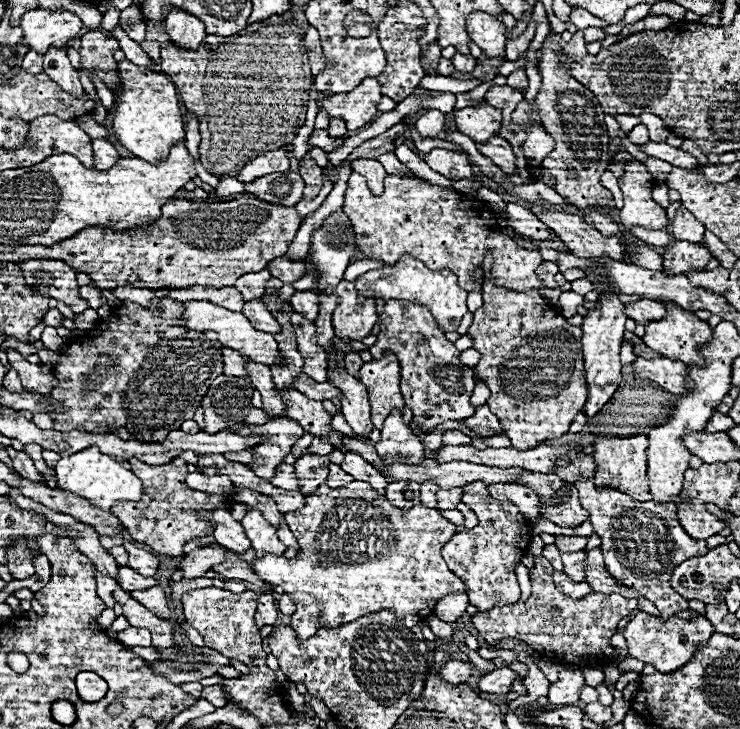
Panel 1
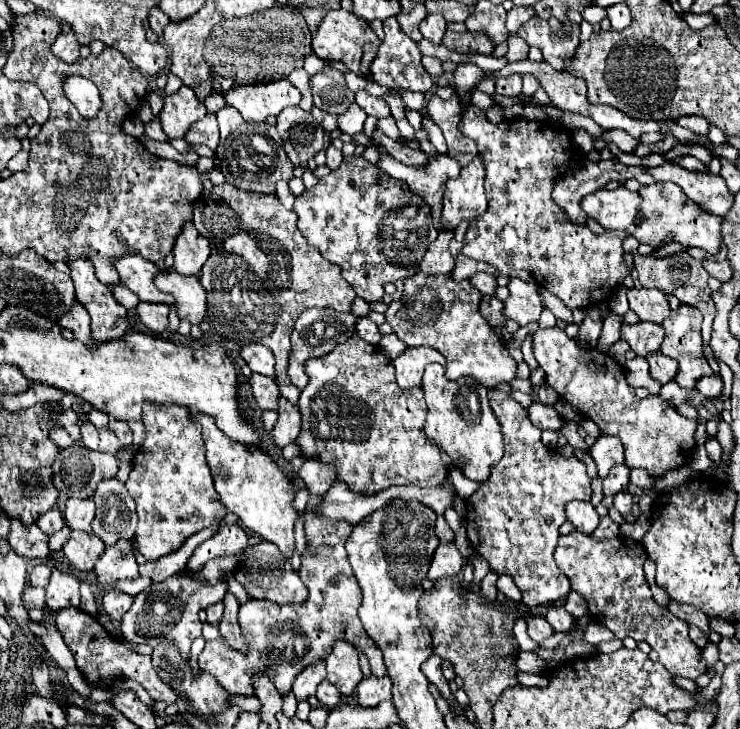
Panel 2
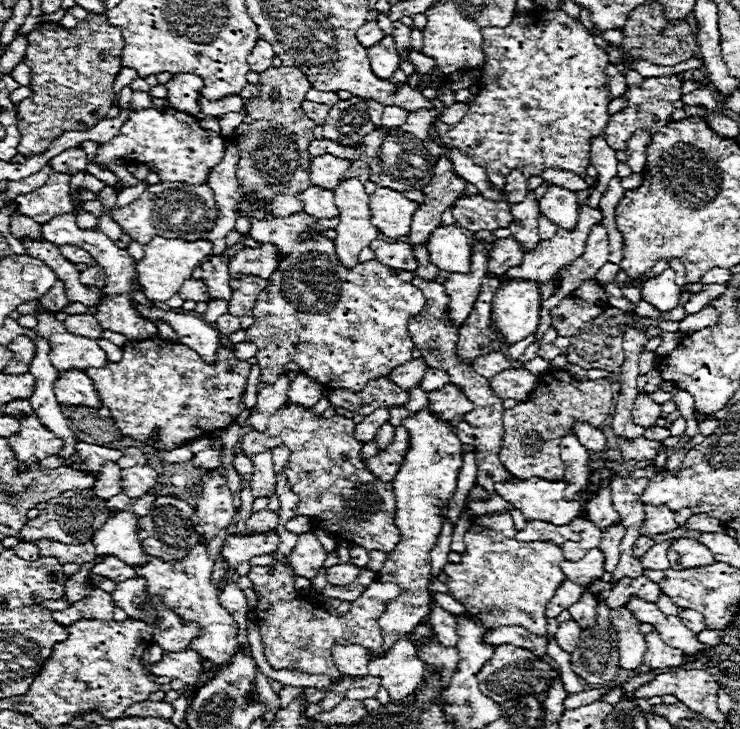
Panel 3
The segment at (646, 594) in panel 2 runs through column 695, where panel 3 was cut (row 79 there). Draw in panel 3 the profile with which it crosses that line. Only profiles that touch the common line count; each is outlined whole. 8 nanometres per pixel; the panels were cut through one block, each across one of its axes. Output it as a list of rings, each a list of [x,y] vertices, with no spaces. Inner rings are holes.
[[[672,74],[672,76],[654,76],[654,78],[644,78],[644,82],[640,86],[626,86],[624,96],[626,96],[626,106],[612,114],[608,120],[608,126],[604,128],[602,136],[608,142],[610,148],[614,148],[616,152],[626,150],[628,148],[628,140],[634,136],[636,130],[650,130],[656,132],[662,126],[666,126],[670,122],[674,108],[674,102],[680,100],[680,88],[682,88],[682,80]]]

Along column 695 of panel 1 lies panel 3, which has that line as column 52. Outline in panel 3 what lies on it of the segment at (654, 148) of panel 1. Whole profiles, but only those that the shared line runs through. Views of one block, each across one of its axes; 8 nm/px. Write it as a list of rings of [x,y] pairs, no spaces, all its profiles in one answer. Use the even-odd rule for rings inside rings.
[[[68,148],[50,160],[54,172],[68,172],[70,176],[86,168],[86,154],[82,148]]]

